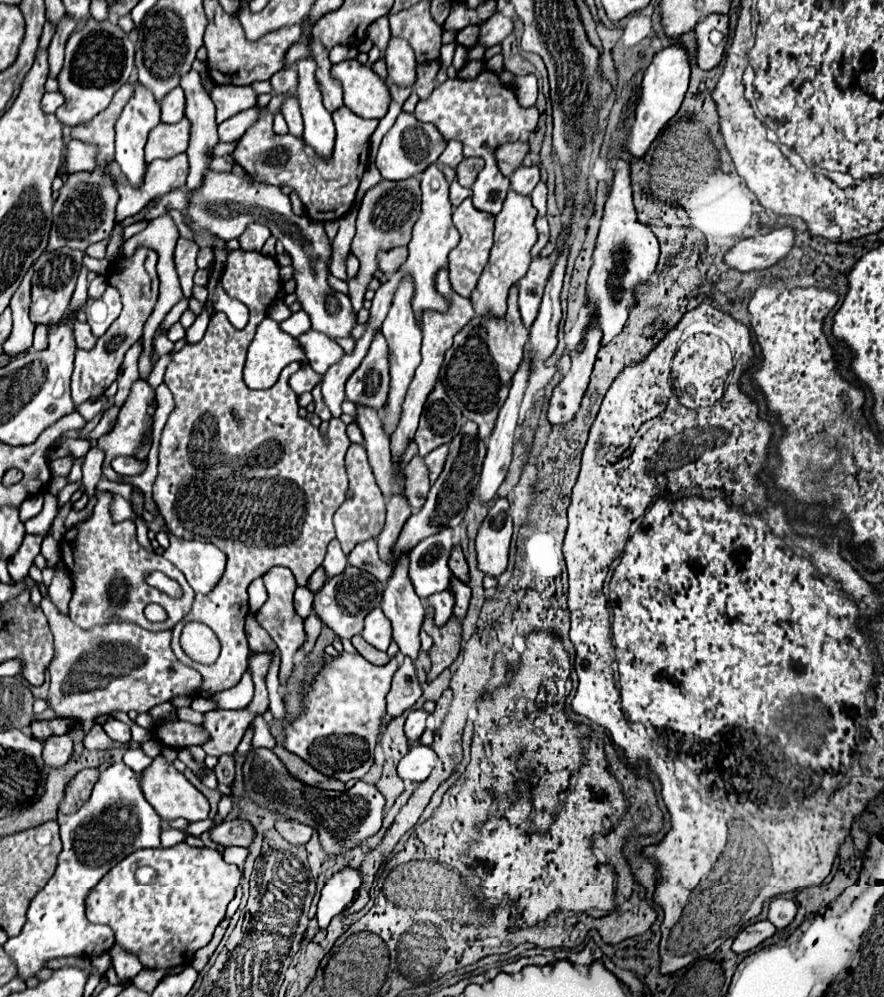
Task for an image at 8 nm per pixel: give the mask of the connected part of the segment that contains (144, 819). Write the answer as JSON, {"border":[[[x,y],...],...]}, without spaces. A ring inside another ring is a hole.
{"border":[[[123,762],[101,770],[89,800],[73,814],[61,814],[57,818],[61,826],[63,850],[57,856],[57,870],[53,878],[41,888],[27,910],[27,924],[21,934],[9,938],[5,952],[15,960],[19,978],[35,976],[43,964],[61,956],[99,956],[113,944],[113,930],[101,924],[93,924],[85,916],[85,896],[121,858],[135,850],[161,846],[161,818],[145,800],[137,774]]]}

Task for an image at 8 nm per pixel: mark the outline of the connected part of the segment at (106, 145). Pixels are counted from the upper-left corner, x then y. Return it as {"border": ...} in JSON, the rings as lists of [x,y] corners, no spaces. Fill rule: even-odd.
{"border":[[[133,84],[121,86],[119,92],[113,96],[111,104],[103,112],[99,112],[85,124],[77,124],[71,132],[71,136],[77,140],[97,144],[101,164],[113,160],[113,124],[117,122],[117,116],[121,114],[125,100],[129,100],[129,92],[133,92]]]}

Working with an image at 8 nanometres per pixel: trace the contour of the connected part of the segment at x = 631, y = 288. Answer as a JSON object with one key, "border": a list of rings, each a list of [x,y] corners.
{"border":[[[619,160],[615,166],[615,178],[605,202],[605,214],[601,220],[597,246],[593,252],[593,266],[587,280],[589,306],[597,308],[597,320],[603,328],[603,344],[611,342],[625,326],[629,310],[635,306],[635,286],[643,284],[657,266],[659,242],[649,226],[637,222],[637,212],[631,198],[629,164]]]}

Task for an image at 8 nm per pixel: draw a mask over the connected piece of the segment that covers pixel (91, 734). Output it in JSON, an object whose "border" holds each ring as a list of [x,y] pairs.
{"border":[[[95,724],[85,736],[83,736],[83,744],[87,750],[111,750],[111,748],[127,748],[127,744],[117,744],[113,740],[109,740],[109,736],[105,736],[101,724]]]}

